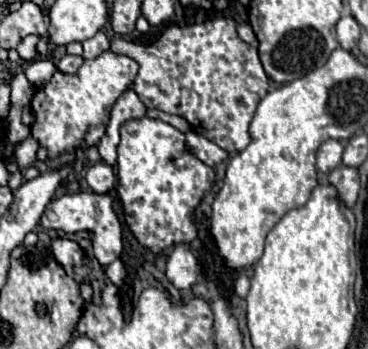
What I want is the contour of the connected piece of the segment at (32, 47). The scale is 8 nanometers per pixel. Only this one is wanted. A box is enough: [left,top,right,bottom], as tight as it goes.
[16,38,38,60]

